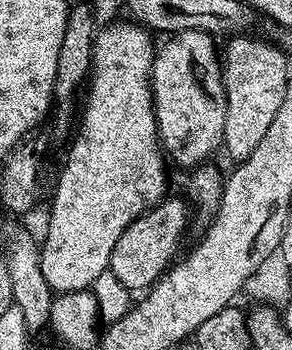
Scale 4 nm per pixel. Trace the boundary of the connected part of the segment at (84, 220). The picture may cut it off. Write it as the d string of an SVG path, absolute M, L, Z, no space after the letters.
M129 20L114 22L111 26L104 27L103 30L101 27L94 35L94 51L90 57L92 65L88 75L88 89L85 91L85 94L87 93L86 107L80 110L82 131L78 135L76 135L77 133L73 135L73 138L75 137L74 143L71 144L70 151L66 154L66 163L63 164L62 171L58 174L58 187L54 190L54 203L50 206L50 223L46 226L46 239L41 239L40 242L44 280L48 280L50 289L58 294L91 289L92 283L99 276L109 271L112 248L116 248L116 240L120 240L120 232L124 232L124 228L128 228L128 224L132 224L135 216L152 209L163 198L167 197L166 166L168 167L168 159L163 151L162 143L158 141L158 125L154 115L154 97L150 87L150 70L154 67L156 42L154 46L154 42L150 38L153 38L151 31L147 30L145 26L139 26L138 23Z

